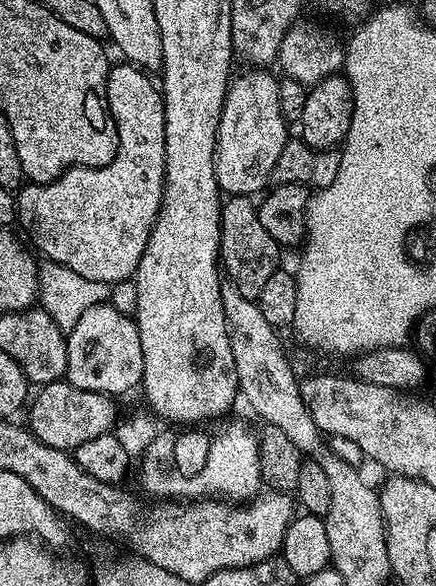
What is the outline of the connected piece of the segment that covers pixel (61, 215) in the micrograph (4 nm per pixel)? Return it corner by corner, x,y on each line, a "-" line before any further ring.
133,64
111,65
108,72
108,80
106,81
106,106
110,109
112,120
116,124
116,132
118,133
118,151
113,160
103,166
75,166
72,170
65,170
61,176
51,182
36,182
26,184
17,191
16,201
18,203
17,225
22,225
26,229
25,237
34,241
33,249
35,251
43,250
45,257
51,262
62,264
66,268
70,268
79,276
84,276
88,281
102,281
109,284
115,282
125,282
133,279
135,272
140,264
140,256
144,256
144,248
148,244
148,236
152,232
152,228
158,219
160,212
160,204
162,203
162,193
164,192
164,184
166,183
166,141
164,140
164,128
166,127
166,102
162,98
161,89
156,85
149,73
143,70
141,66

